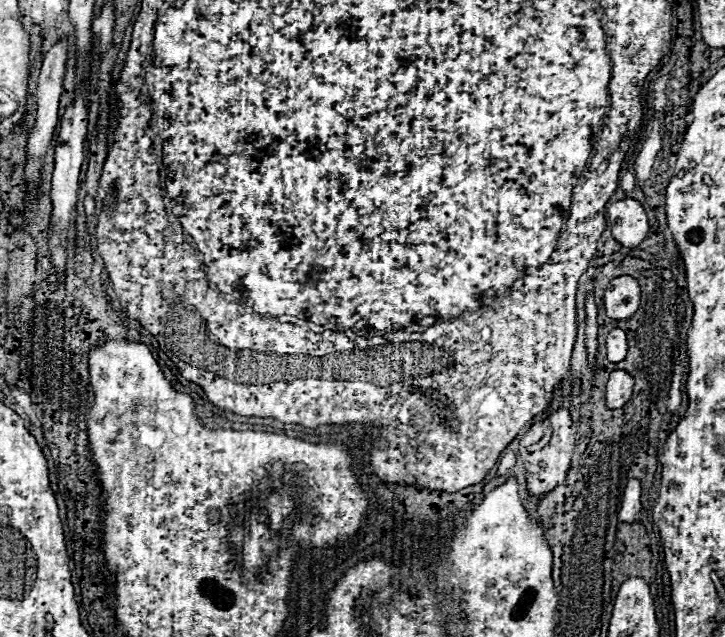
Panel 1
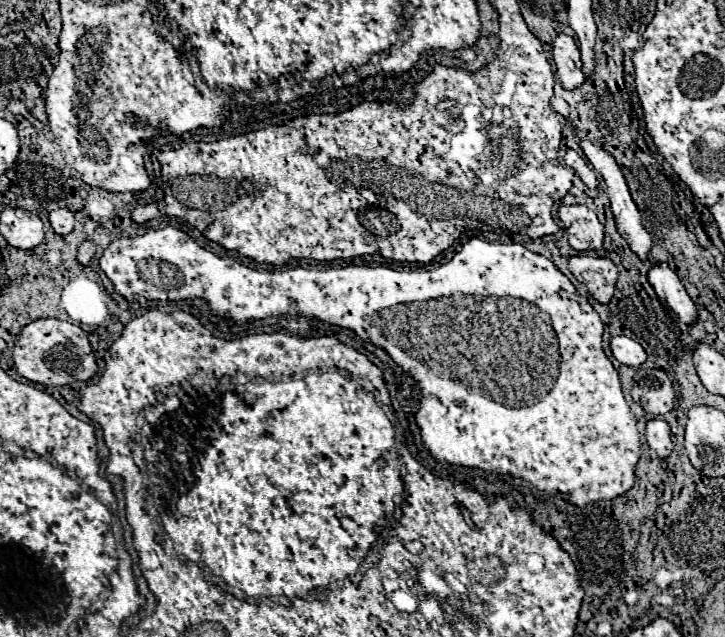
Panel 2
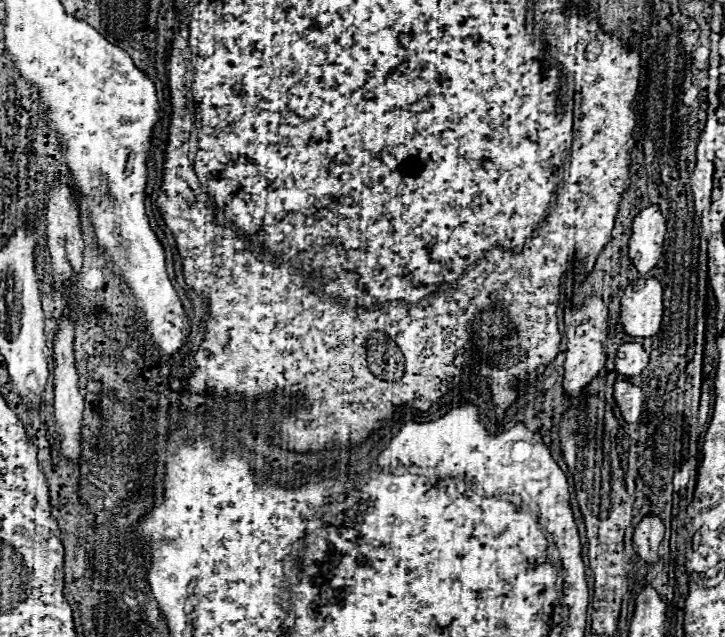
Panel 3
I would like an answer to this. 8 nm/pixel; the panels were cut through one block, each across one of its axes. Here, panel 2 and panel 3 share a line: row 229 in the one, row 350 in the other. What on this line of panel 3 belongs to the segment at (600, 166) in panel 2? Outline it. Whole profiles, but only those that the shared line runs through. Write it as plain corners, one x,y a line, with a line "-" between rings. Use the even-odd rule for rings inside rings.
636,342
622,344
616,352
616,372
626,378
640,376
646,364
648,364
648,352

